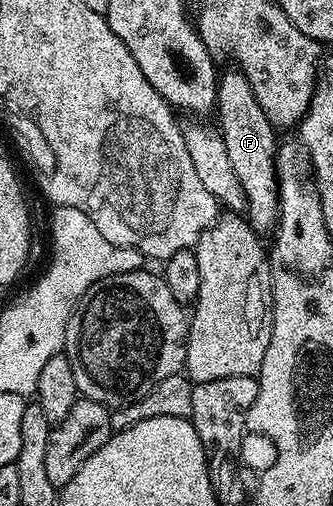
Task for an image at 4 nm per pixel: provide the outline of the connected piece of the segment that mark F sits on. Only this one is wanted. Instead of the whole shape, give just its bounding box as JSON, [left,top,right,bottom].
[215,70,280,234]

